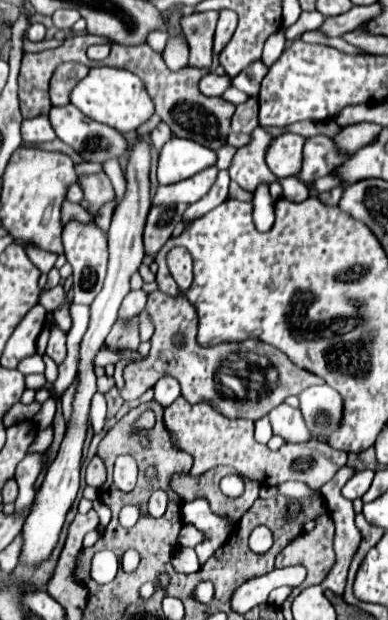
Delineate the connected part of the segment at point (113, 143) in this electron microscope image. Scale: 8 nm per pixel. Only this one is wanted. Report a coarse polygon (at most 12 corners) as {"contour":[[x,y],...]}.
{"contour":[[70,103],[52,107],[56,137],[86,161],[122,157],[118,131],[92,121]]}

